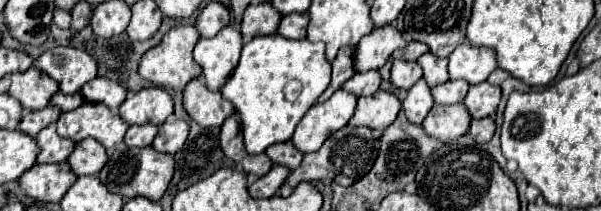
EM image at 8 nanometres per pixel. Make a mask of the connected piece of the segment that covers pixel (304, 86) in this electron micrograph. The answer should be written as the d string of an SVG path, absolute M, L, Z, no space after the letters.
M270 34L256 36L244 44L240 62L220 92L240 114L246 152L262 154L268 146L276 142L288 142L292 138L296 124L328 88L328 84L330 64L324 58L322 42L312 44L306 38L286 40L280 34Z

